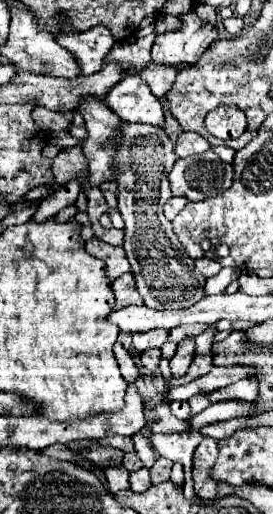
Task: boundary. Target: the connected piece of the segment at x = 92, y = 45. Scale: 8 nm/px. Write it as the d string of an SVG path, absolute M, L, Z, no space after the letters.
M95 25L87 31L67 31L59 27L55 31L55 41L79 59L81 75L97 73L103 67L103 57L115 43L111 31L103 25Z

